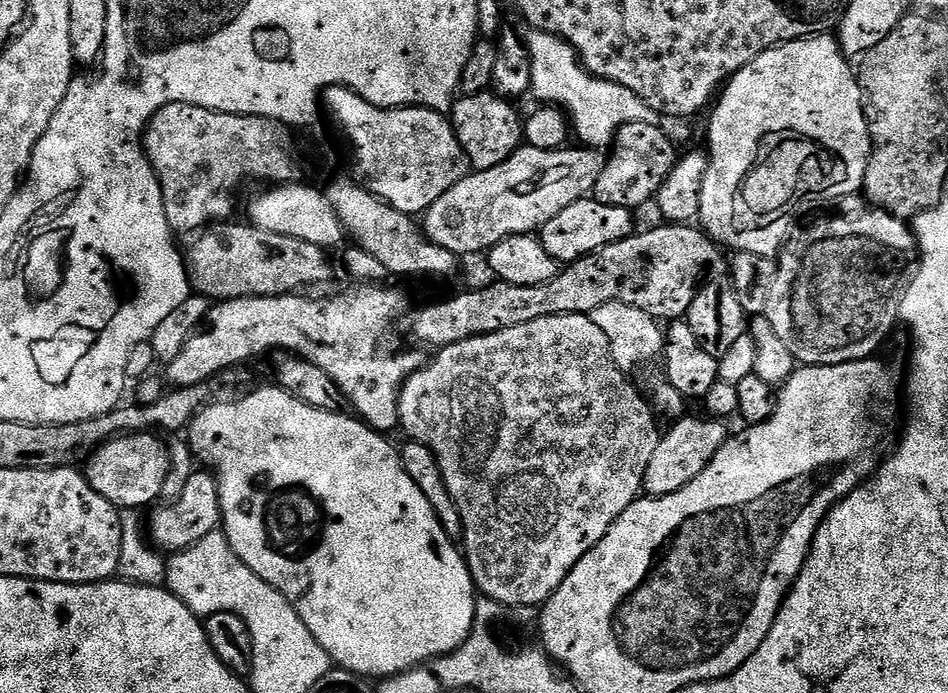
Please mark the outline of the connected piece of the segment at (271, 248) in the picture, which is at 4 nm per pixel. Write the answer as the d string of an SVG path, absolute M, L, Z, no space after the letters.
M217 222L209 224L199 234L191 237L192 245L183 253L184 263L188 266L188 280L193 289L209 301L237 300L247 296L290 296L312 290L315 284L324 284L332 276L329 253L306 242L302 238L290 238L286 234L274 234L251 223Z

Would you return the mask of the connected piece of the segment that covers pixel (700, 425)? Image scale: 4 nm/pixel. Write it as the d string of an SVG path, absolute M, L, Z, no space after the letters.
M685 415L673 423L676 425L669 432L667 429L661 435L658 450L654 450L654 455L650 457L650 466L646 466L644 475L643 491L649 497L674 494L678 490L682 490L682 486L694 482L694 478L698 478L698 474L702 474L702 470L706 470L706 466L710 466L714 454L718 454L724 441L729 439L730 431L728 432L727 423L715 418L700 416Z

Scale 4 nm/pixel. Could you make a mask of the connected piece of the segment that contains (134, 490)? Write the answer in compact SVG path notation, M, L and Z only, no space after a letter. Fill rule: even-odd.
M129 432L107 440L86 465L90 486L121 510L144 510L155 505L162 494L162 482L170 471L169 451L164 450L159 439L163 440L150 432Z

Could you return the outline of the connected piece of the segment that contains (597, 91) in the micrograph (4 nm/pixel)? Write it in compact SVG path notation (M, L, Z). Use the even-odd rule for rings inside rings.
M528 30L523 33L524 42L528 45L528 53L530 54L530 66L532 67L532 91L531 95L533 97L537 96L540 99L540 102L543 102L548 106L559 105L561 109L566 113L567 119L570 121L571 131L574 133L574 136L577 136L579 143L581 145L587 146L589 148L594 148L597 150L604 150L611 145L612 141L616 138L616 131L622 126L626 126L630 122L650 122L651 124L660 124L662 117L660 113L656 112L650 106L646 106L642 102L642 98L638 98L638 94L634 94L634 90L626 90L626 86L618 86L614 82L609 80L599 80L598 77L590 75L587 70L580 64L580 58L576 55L576 51L571 48L570 45L561 38L561 36L555 36L554 34L546 34L545 32L537 32L535 30Z

